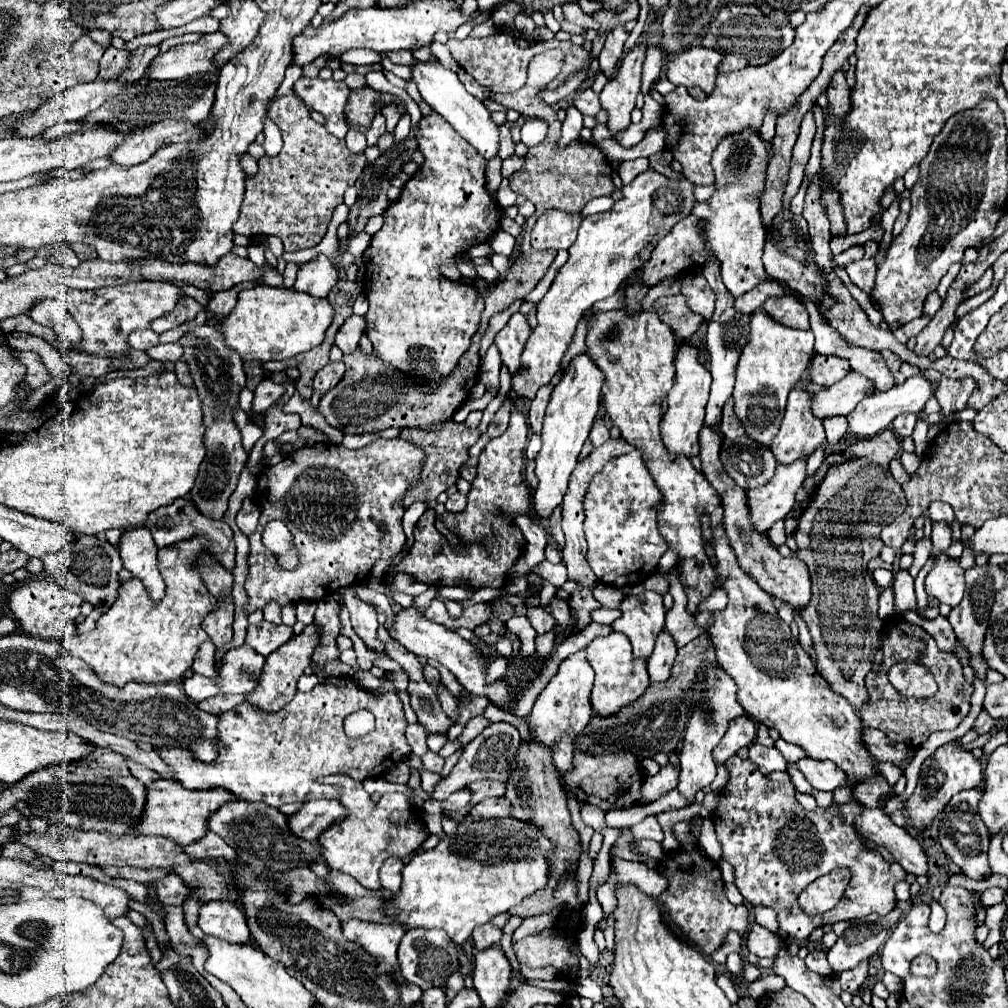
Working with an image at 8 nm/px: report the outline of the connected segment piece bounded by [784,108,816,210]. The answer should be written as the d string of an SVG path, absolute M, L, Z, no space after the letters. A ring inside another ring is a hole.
M810 108L802 120L800 126L800 134L798 140L794 144L794 152L792 152L792 168L790 168L790 180L788 180L788 188L784 194L784 210L790 208L790 198L798 192L800 184L802 184L802 176L804 176L804 166L810 158L810 148L816 136L816 120L814 120L814 108Z

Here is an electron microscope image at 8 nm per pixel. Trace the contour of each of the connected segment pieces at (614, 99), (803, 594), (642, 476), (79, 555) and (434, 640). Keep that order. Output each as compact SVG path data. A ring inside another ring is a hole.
M646 42L638 44L636 48L624 54L616 76L608 80L608 84L600 94L602 108L608 112L608 126L612 136L626 130L626 126L630 124L630 112L634 110L636 96L642 84L640 78L644 58L646 58Z
M704 426L700 432L700 460L702 460L702 472L706 480L716 488L720 496L720 502L724 508L724 528L726 528L730 546L736 552L740 568L748 576L752 576L764 592L768 592L774 598L780 598L782 602L790 604L794 610L802 610L812 596L806 564L798 558L782 558L778 550L768 542L766 534L752 532L752 522L748 522L748 504L744 500L744 490L736 482L732 482L724 472L724 466L720 462L720 436L716 436L716 432L712 432L712 428L708 426Z
M638 450L612 458L588 482L584 496L584 536L588 542L588 564L596 578L614 588L640 584L656 572L668 544L658 532L658 508L662 494L650 476Z
M80 536L80 540L76 540L72 548L66 548L64 552L52 556L44 556L42 562L64 590L82 596L84 602L90 602L100 612L106 612L116 602L120 588L118 572L122 568L122 560L118 556L118 548L110 542L102 542L94 536Z
M412 604L406 610L400 610L394 616L394 624L388 628L388 634L392 640L396 640L398 644L402 644L408 652L416 654L416 656L424 656L430 662L438 662L442 666L446 666L456 680L470 692L470 694L478 694L478 696L486 696L488 700L492 700L496 706L506 708L510 700L514 700L516 696L516 684L526 680L532 680L532 672L528 664L522 662L514 662L512 664L512 672L510 678L506 680L496 680L492 684L486 684L486 672L488 672L488 660L484 660L484 656L480 656L480 652L476 650L476 646L472 646L470 642L466 642L464 638L460 638L456 632L446 630L440 624L434 624L430 620L424 618L424 614L416 608L416 604Z

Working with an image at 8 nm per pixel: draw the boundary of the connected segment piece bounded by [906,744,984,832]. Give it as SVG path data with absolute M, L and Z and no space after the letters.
M958 744L940 746L928 760L922 762L916 790L906 800L908 826L912 826L918 832L926 830L936 820L936 816L944 810L944 806L950 802L954 794L968 790L968 788L976 788L982 780L984 780L984 770L980 762L972 756L972 752L964 752Z

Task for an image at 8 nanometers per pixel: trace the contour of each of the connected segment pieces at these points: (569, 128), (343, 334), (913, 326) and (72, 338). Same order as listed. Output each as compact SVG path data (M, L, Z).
M570 106L566 110L566 120L562 124L562 136L560 136L560 144L564 146L566 142L570 144L572 140L576 140L580 136L580 130L582 130L582 114L580 110L576 110L574 106Z
M352 314L340 328L340 332L336 334L336 346L348 354L348 352L354 352L358 348L358 342L360 342L360 336L362 332L366 330L366 320L364 316L356 316Z
M920 316L920 318L916 318L916 320L912 320L912 322L908 322L908 324L904 324L900 330L896 330L894 332L894 336L896 336L896 340L900 342L900 344L906 344L912 336L916 336L926 324L930 322L930 318L926 318L926 316Z
M56 300L40 302L36 308L32 308L30 316L34 322L52 328L64 344L78 346L82 342L80 326L74 322L70 312L66 308L62 308Z

